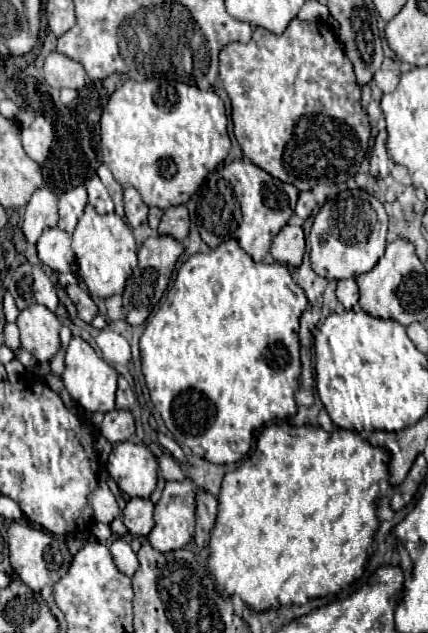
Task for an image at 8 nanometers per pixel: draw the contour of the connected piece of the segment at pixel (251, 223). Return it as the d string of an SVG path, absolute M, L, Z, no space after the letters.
M245 158L225 164L223 168L219 168L219 174L221 174L221 178L231 182L231 186L239 198L239 204L241 204L243 224L237 228L237 242L255 262L261 262L265 258L265 254L269 252L271 242L277 236L277 232L291 218L295 204L297 204L299 190L291 184L285 184L285 182L273 178L271 174L267 174L265 170L261 170L251 160L245 160Z

